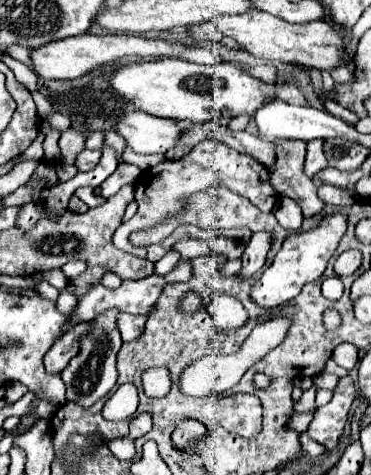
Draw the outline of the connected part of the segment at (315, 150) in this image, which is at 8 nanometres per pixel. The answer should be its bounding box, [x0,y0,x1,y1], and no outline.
[304,139,328,177]

